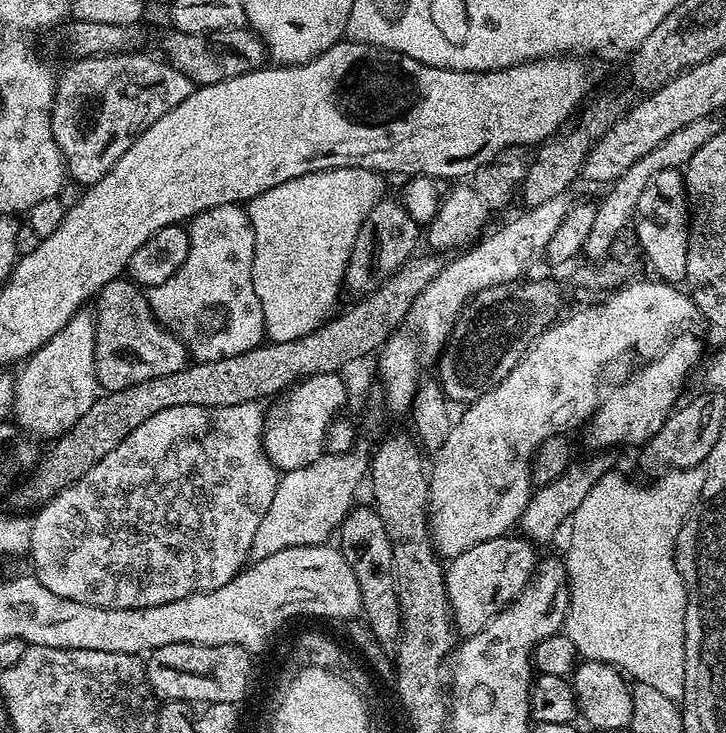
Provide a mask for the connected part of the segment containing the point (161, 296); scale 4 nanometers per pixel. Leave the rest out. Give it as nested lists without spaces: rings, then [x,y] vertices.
[[[223,204],[200,212],[187,225],[190,248],[182,266],[157,288],[147,289],[156,319],[175,332],[193,361],[217,360],[265,343],[262,302],[254,294],[254,226],[247,207]]]

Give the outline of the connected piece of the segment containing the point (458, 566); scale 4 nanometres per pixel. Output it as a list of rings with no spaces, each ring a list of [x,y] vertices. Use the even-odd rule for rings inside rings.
[[[505,534],[478,542],[462,554],[451,557],[444,570],[444,586],[452,607],[452,623],[467,638],[478,634],[528,585],[538,563],[537,545],[520,534]]]

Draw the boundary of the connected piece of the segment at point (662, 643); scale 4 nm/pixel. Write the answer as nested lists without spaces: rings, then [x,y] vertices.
[[[689,468],[665,471],[653,484],[635,484],[619,470],[613,470],[582,498],[582,506],[578,506],[570,518],[572,533],[568,536],[566,555],[570,602],[563,631],[585,661],[615,666],[621,673],[636,676],[632,678],[646,686],[654,686],[654,690],[674,701],[684,695],[688,597],[676,565],[676,539],[701,490],[700,472],[692,472]]]

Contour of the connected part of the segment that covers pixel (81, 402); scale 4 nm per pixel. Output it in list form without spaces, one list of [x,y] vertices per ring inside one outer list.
[[[91,311],[75,312],[54,338],[36,349],[15,377],[14,417],[28,432],[55,438],[68,432],[98,399],[96,383],[96,317]]]

